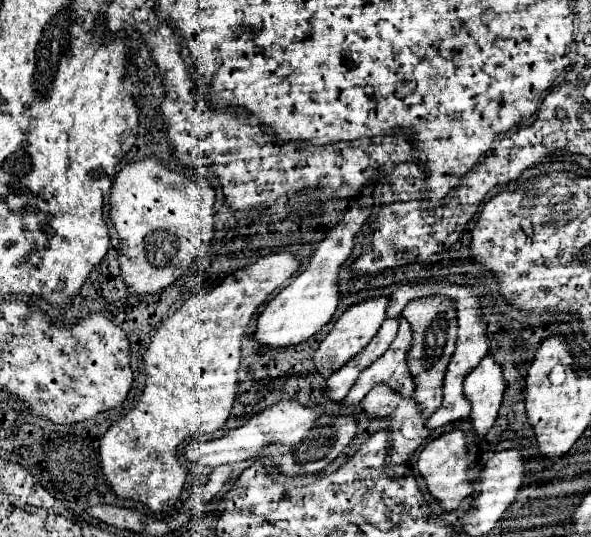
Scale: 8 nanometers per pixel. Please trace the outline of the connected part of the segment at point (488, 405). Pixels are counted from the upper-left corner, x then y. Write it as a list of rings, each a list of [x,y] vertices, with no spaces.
[[[487,355],[465,377],[463,393],[471,401],[471,421],[479,439],[485,437],[485,433],[493,427],[503,399],[503,391],[503,369],[491,355]]]

